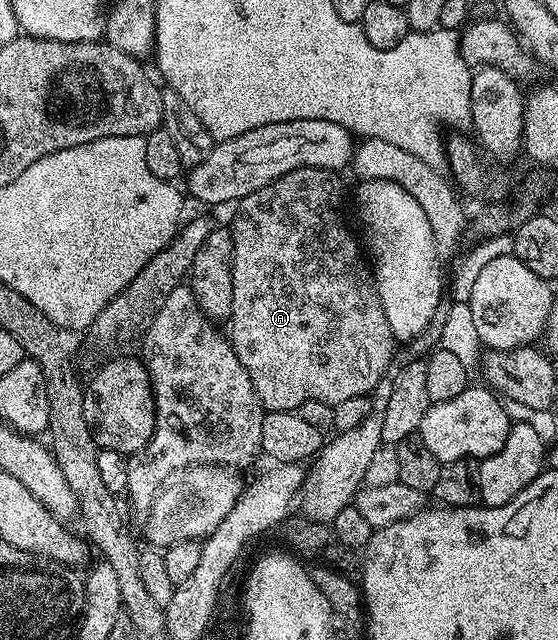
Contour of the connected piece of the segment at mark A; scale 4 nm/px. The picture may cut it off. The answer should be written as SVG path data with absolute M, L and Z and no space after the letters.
M303 167L302 169L296 169L295 171L287 171L287 175L283 175L282 177L275 179L273 182L267 183L266 186L260 187L257 191L252 191L251 194L237 201L235 205L237 210L233 213L233 225L231 224L231 232L233 235L233 298L231 299L231 311L227 318L227 326L229 325L229 329L227 328L227 336L232 344L233 350L235 351L235 355L239 359L239 363L243 363L243 367L247 371L247 375L255 387L258 399L261 400L261 404L269 411L274 409L295 411L300 405L307 403L308 401L322 401L323 403L333 406L335 403L339 403L339 399L352 399L355 395L364 397L372 394L373 389L381 380L383 380L386 374L388 374L385 372L388 371L389 364L393 361L393 345L395 346L395 338L391 331L391 323L387 323L387 315L383 315L383 303L379 299L377 283L373 280L370 266L367 264L366 258L363 256L362 246L359 244L359 241L359 246L357 246L357 241L353 238L352 231L345 226L345 217L341 214L341 181L337 177L340 176L338 176L334 170L320 169L319 167Z

